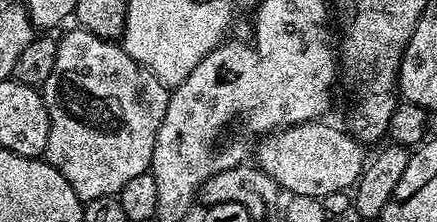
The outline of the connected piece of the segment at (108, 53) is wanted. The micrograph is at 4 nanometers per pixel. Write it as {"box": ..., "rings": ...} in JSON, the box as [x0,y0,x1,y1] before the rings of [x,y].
{"box":[40,28,170,203],"rings":[[[81,28],[73,29],[58,38],[56,65],[52,68],[52,76],[48,76],[48,80],[40,88],[46,111],[50,117],[50,131],[44,158],[45,161],[52,164],[52,168],[56,168],[56,172],[60,172],[60,176],[64,176],[64,180],[68,180],[68,184],[72,184],[72,192],[76,192],[76,196],[82,199],[83,203],[88,203],[93,198],[117,196],[124,188],[124,184],[128,184],[128,180],[149,171],[152,152],[156,148],[156,132],[160,132],[160,124],[164,120],[164,112],[168,108],[170,90],[147,66],[142,66],[136,60],[132,60],[132,56],[128,56],[128,52],[123,50],[117,41],[101,38]]]}

